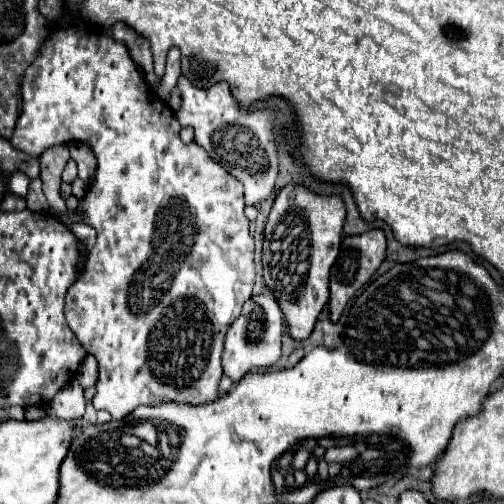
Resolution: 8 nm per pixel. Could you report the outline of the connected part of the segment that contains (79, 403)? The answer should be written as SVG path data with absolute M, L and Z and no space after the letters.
M69 382L57 392L57 396L47 404L47 416L79 420L85 414L85 398L79 384Z

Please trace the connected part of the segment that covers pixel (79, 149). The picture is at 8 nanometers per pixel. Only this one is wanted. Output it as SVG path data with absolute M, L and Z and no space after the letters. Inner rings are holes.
M69 144L69 150L71 158L79 166L79 178L83 182L91 182L95 178L95 156L91 154L91 150L85 144Z

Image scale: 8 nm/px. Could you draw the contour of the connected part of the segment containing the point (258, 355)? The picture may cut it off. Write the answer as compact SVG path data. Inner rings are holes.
M265 290L259 296L253 296L245 302L241 316L231 324L225 338L223 352L223 374L233 382L239 382L249 370L263 370L273 366L281 356L281 336L283 336L283 316L273 292Z

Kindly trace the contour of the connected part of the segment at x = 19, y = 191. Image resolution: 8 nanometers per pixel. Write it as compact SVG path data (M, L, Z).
M15 172L15 174L7 180L7 184L9 184L9 192L11 192L11 194L15 194L15 196L25 196L25 192L27 192L27 186L25 186L25 184L29 184L29 178L27 178L25 174L21 174L21 172Z

